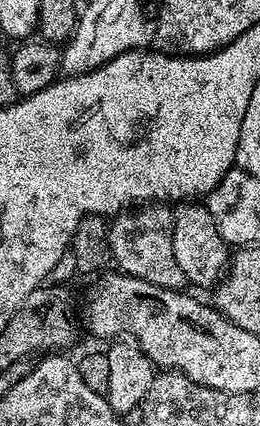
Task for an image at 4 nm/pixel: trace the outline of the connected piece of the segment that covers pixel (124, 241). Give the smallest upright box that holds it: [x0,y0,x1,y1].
[108,204,187,290]

